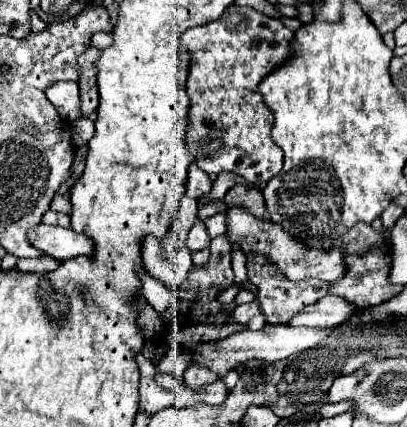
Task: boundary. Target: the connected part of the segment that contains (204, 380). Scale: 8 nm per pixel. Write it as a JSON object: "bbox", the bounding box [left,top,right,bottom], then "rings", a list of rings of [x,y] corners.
{"bbox":[185,367,217,391],"rings":[[[189,367],[185,371],[185,385],[193,391],[209,385],[209,383],[215,383],[217,381],[217,375],[209,375],[209,371],[201,371],[201,367]]]}

